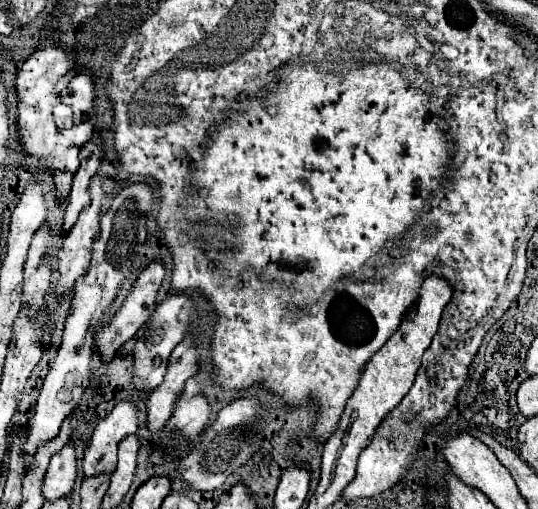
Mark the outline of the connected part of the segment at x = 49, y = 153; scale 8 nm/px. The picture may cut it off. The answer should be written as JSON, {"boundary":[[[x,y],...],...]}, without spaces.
{"boundary":[[[42,40],[42,46],[36,50],[38,54],[28,58],[28,62],[20,68],[16,78],[16,94],[18,94],[18,132],[20,146],[24,154],[30,156],[28,162],[20,162],[18,166],[28,168],[32,160],[36,160],[38,170],[46,170],[54,176],[56,200],[62,204],[70,192],[70,178],[78,170],[80,160],[78,154],[82,146],[92,138],[94,124],[84,116],[80,108],[80,100],[72,90],[72,78],[78,74],[72,68],[72,60],[64,54],[56,42]]]}

